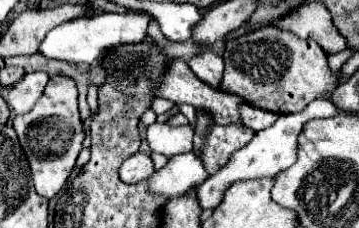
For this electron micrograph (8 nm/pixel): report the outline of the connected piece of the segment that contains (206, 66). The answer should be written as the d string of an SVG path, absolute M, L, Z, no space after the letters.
M211 50L199 54L199 56L193 56L189 62L187 62L193 70L193 74L197 74L199 80L207 82L209 86L217 88L219 86L219 76L223 74L223 58L213 54Z

